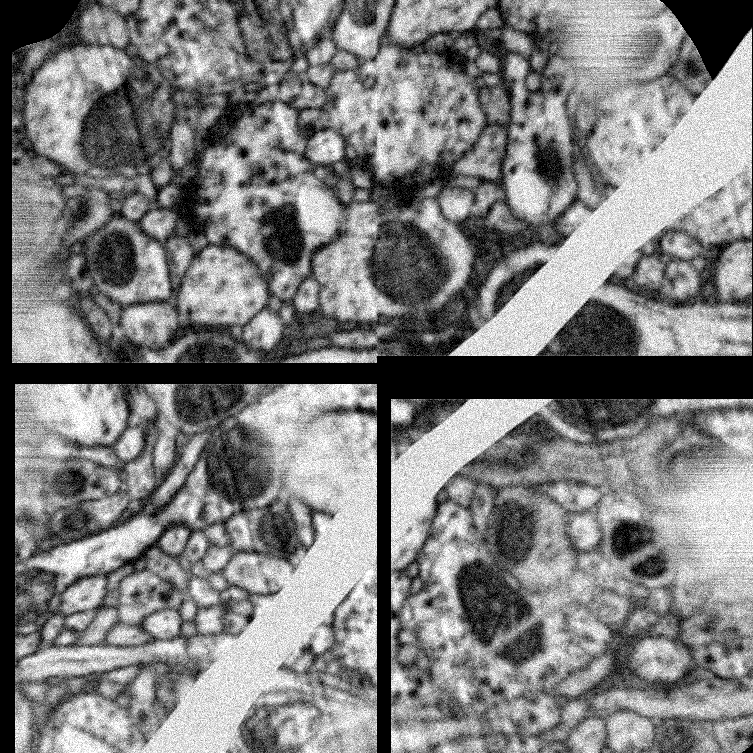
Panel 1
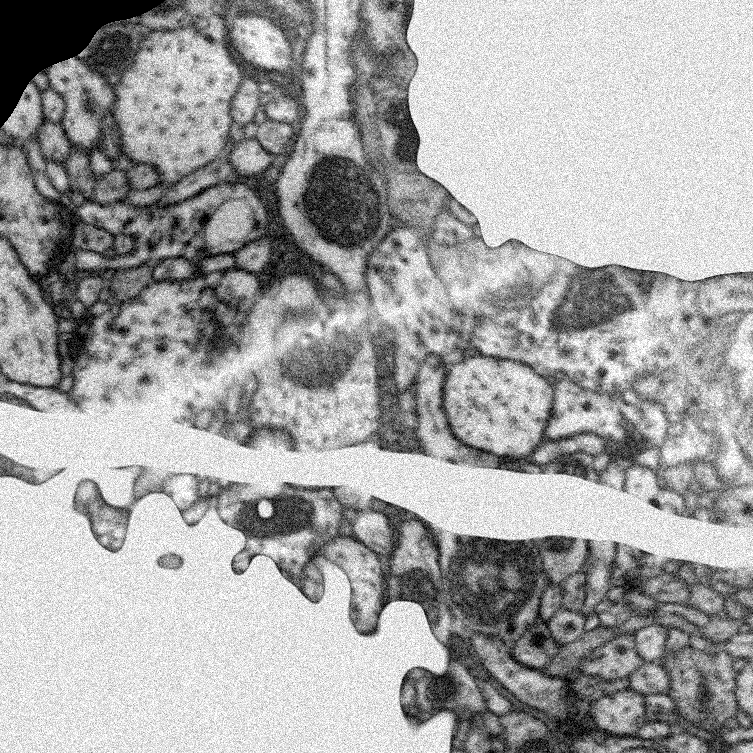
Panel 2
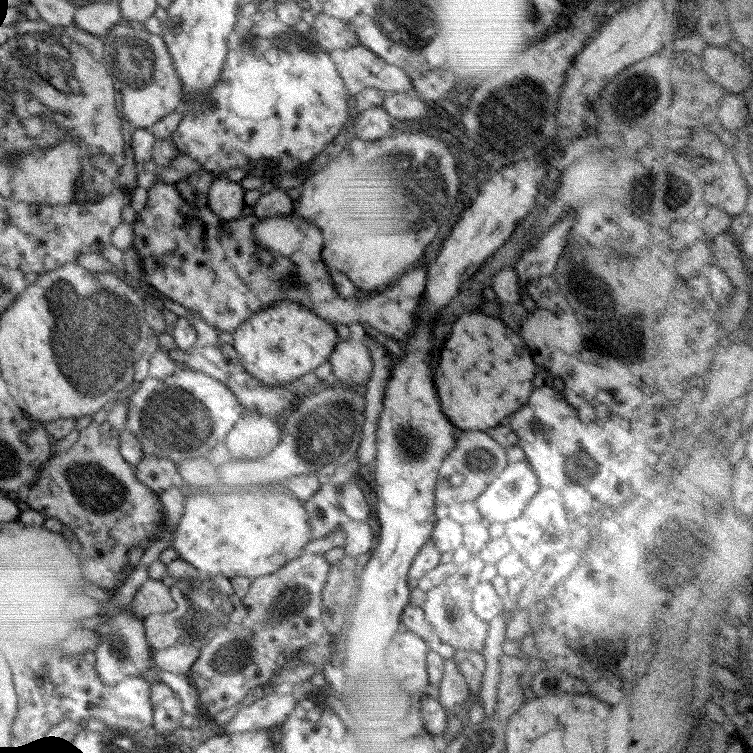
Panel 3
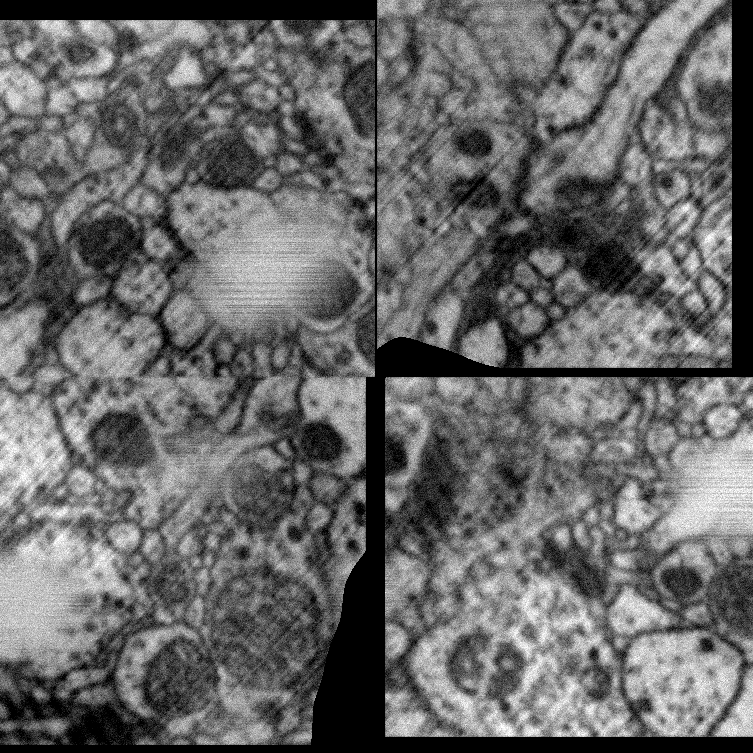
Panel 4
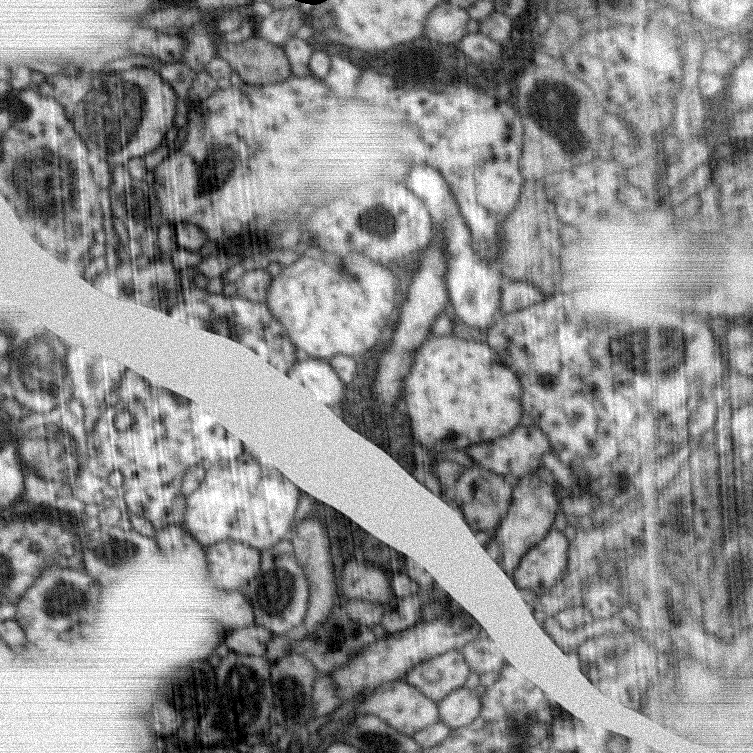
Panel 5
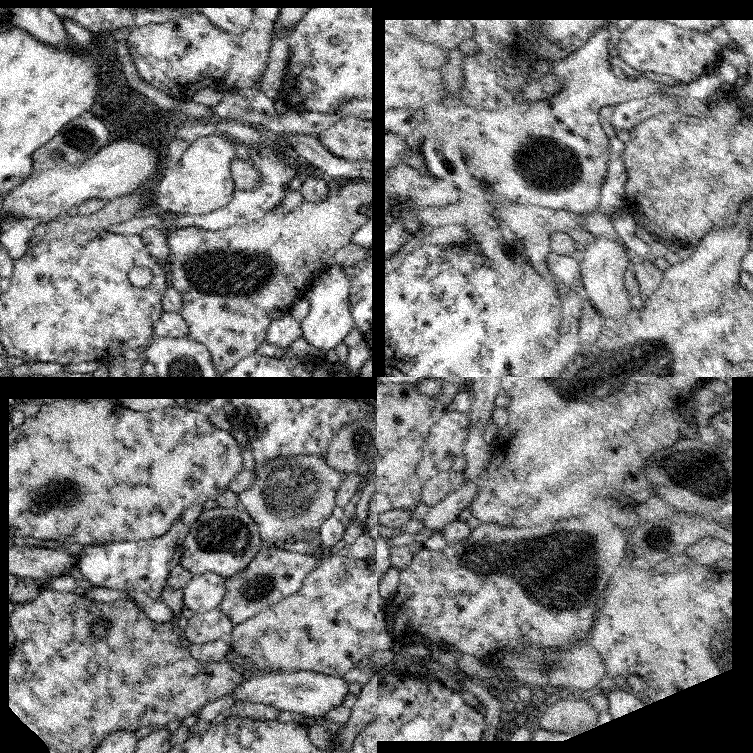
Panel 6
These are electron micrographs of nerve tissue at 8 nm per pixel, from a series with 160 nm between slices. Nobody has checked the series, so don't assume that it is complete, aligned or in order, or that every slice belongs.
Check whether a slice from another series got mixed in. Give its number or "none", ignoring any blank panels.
6

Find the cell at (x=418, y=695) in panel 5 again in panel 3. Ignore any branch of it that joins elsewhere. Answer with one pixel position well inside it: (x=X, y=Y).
(x=407, y=659)

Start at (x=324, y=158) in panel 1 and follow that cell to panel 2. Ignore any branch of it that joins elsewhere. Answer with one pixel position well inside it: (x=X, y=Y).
(x=181, y=493)

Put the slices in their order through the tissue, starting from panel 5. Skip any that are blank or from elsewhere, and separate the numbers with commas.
5, 4, 2, 1, 3

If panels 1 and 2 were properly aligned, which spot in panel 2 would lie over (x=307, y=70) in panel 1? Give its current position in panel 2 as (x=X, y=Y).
(x=105, y=533)

